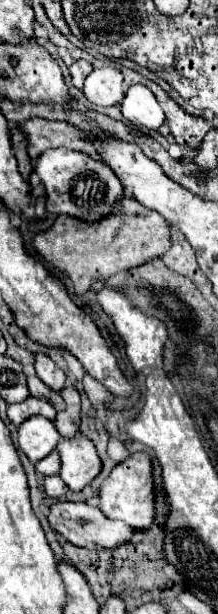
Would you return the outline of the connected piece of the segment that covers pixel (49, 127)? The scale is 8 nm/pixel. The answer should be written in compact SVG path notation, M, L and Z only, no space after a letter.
M29 118L19 124L19 130L27 136L27 152L35 160L49 148L71 148L99 158L93 144L83 140L83 134L69 122L51 122L45 118Z

